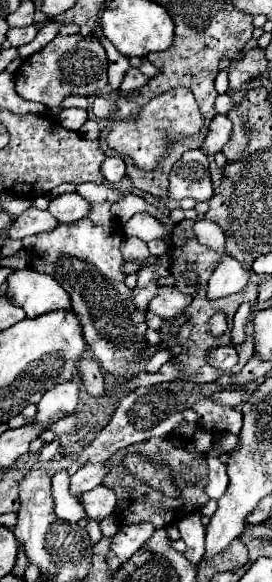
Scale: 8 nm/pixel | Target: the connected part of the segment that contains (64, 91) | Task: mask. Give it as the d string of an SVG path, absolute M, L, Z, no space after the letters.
M56 36L46 48L22 60L16 70L16 92L24 100L58 108L66 96L94 96L108 86L108 58L102 44L94 36Z

